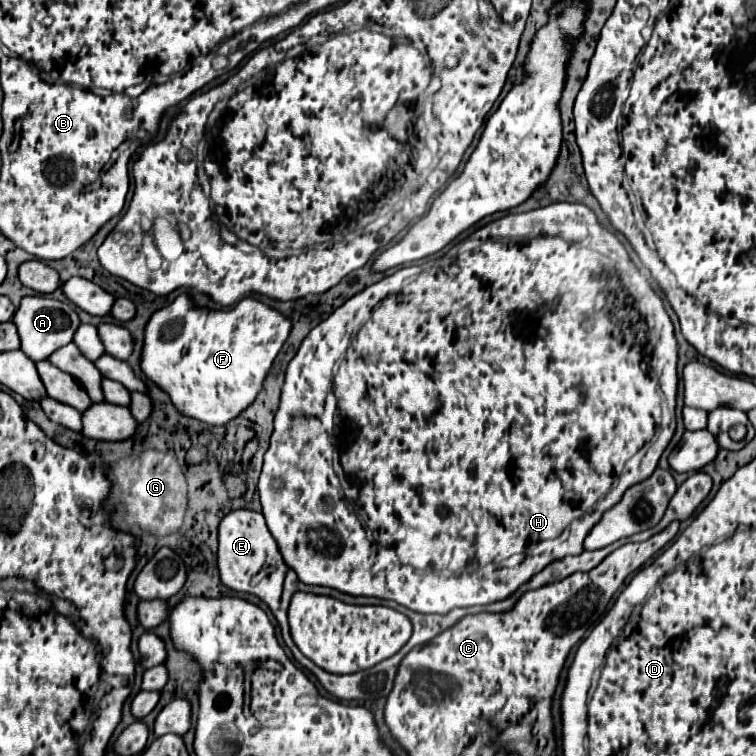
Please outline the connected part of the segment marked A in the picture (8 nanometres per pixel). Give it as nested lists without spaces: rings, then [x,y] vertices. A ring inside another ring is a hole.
[[[23,297],[21,307],[17,309],[17,313],[13,317],[13,323],[19,329],[21,351],[35,363],[49,359],[49,355],[53,351],[69,345],[73,341],[77,327],[81,325],[75,309],[69,303],[61,303],[61,301],[47,299],[47,297]]]

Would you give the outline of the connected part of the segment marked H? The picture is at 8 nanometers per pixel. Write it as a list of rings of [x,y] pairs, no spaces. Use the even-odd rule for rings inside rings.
[[[551,203],[547,207],[539,207],[539,209],[533,209],[533,211],[527,211],[527,213],[511,213],[511,215],[505,215],[501,219],[495,219],[491,223],[487,223],[485,227],[479,227],[473,235],[469,235],[465,241],[457,243],[455,247],[451,247],[443,257],[439,259],[429,259],[425,263],[419,263],[419,265],[409,265],[409,267],[403,267],[399,271],[395,271],[393,275],[381,279],[379,283],[373,283],[369,287],[365,287],[361,293],[357,293],[355,297],[351,297],[345,305],[341,305],[339,309],[335,309],[325,321],[321,321],[301,343],[297,355],[291,359],[289,367],[287,367],[287,373],[285,373],[285,383],[283,383],[283,393],[281,393],[281,405],[275,413],[275,431],[271,435],[271,445],[265,453],[265,461],[263,461],[263,471],[261,471],[259,477],[259,497],[260,503],[263,505],[263,515],[267,515],[267,527],[271,531],[271,535],[275,537],[277,545],[279,545],[279,551],[283,549],[283,559],[285,563],[297,573],[299,581],[303,581],[305,585],[323,585],[323,587],[331,587],[331,589],[337,589],[337,591],[343,591],[343,593],[349,593],[349,595],[363,595],[363,597],[379,597],[379,599],[391,599],[391,601],[397,601],[399,605],[405,605],[407,609],[411,611],[417,611],[417,613],[449,613],[451,609],[455,607],[471,607],[471,605],[487,605],[487,603],[493,603],[493,601],[503,601],[507,597],[511,597],[523,583],[527,583],[535,573],[543,571],[549,563],[553,561],[559,561],[567,555],[579,555],[583,553],[583,541],[587,537],[587,533],[591,531],[591,527],[601,519],[601,515],[611,509],[615,503],[619,503],[619,499],[623,497],[623,493],[645,481],[647,477],[651,477],[651,473],[657,469],[657,461],[661,457],[661,453],[665,451],[665,447],[669,445],[675,429],[661,429],[659,431],[659,439],[655,443],[651,443],[659,423],[661,423],[661,395],[667,397],[667,395],[677,395],[677,383],[679,383],[679,377],[677,377],[677,339],[675,339],[675,331],[673,331],[673,323],[665,311],[665,305],[661,301],[661,297],[651,289],[649,281],[643,277],[643,273],[633,265],[633,261],[629,259],[629,253],[627,249],[623,247],[623,243],[609,231],[605,229],[595,213],[587,207],[587,205],[581,205],[581,203]],[[607,283],[621,283],[623,289],[619,291],[619,287],[607,287]],[[333,391],[335,399],[337,399],[337,417],[339,417],[339,467],[335,467],[335,471],[331,473],[331,469],[327,471],[325,461],[323,461],[323,449],[321,449],[321,439],[317,441],[317,421],[319,415],[323,413],[323,405],[325,405],[325,397],[327,393]],[[343,499],[347,499],[353,507],[347,509]],[[357,515],[363,519],[365,527],[377,535],[379,543],[383,545],[373,545],[367,535],[365,535],[365,527],[361,525],[361,521],[357,519]]]

